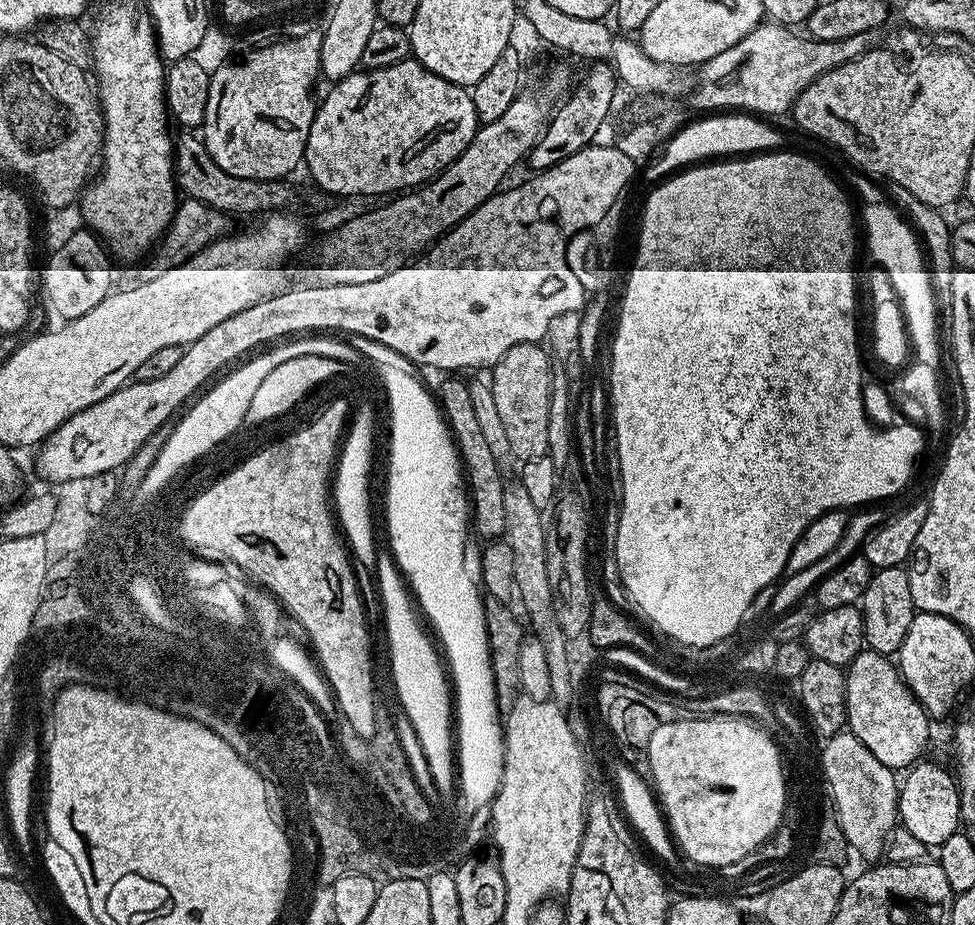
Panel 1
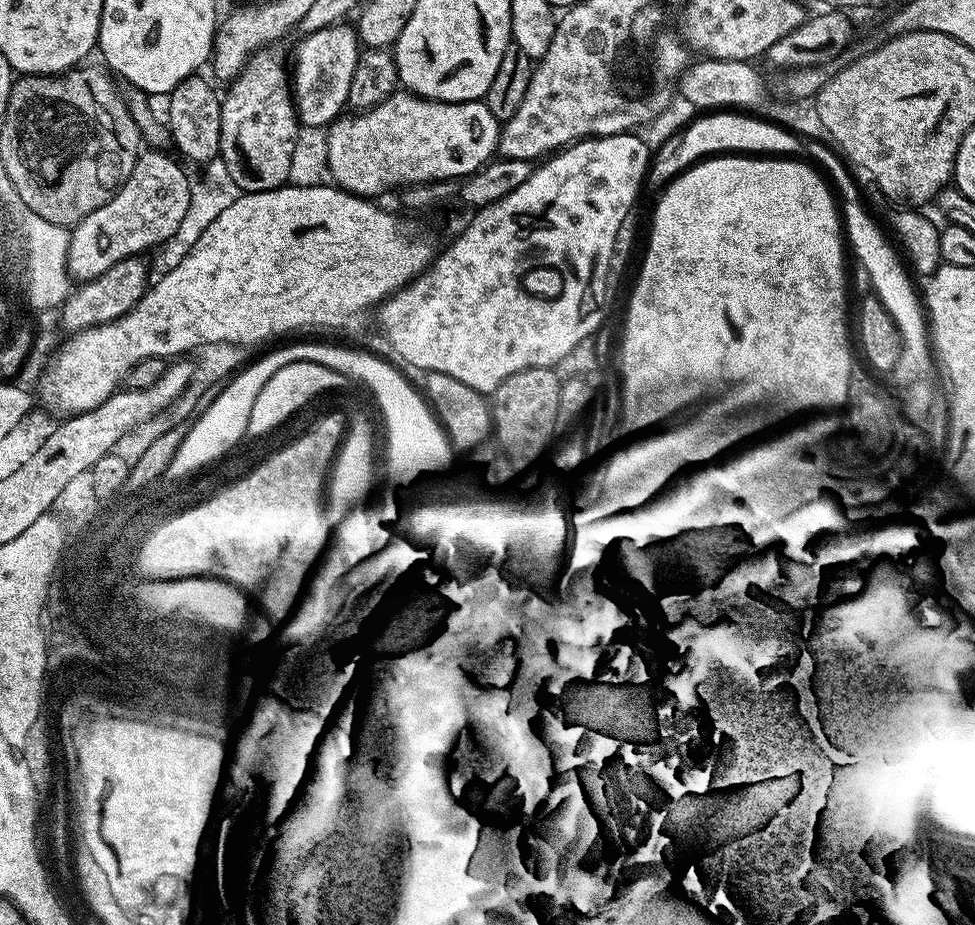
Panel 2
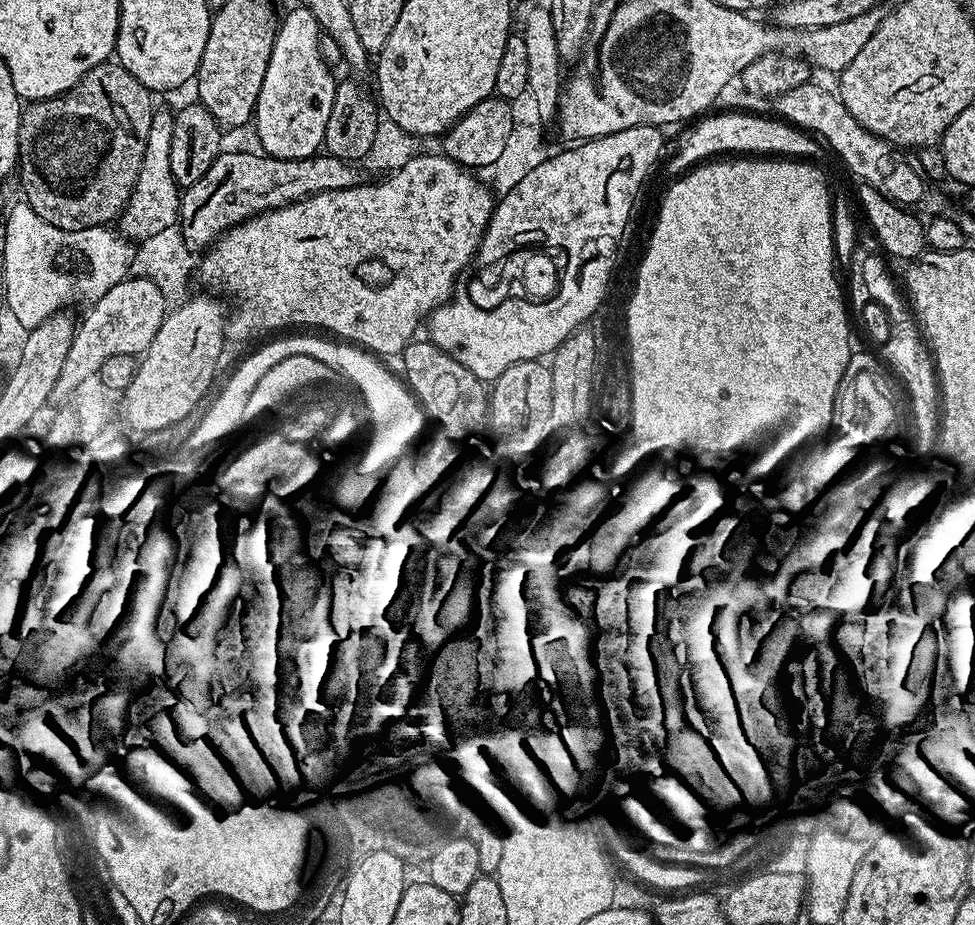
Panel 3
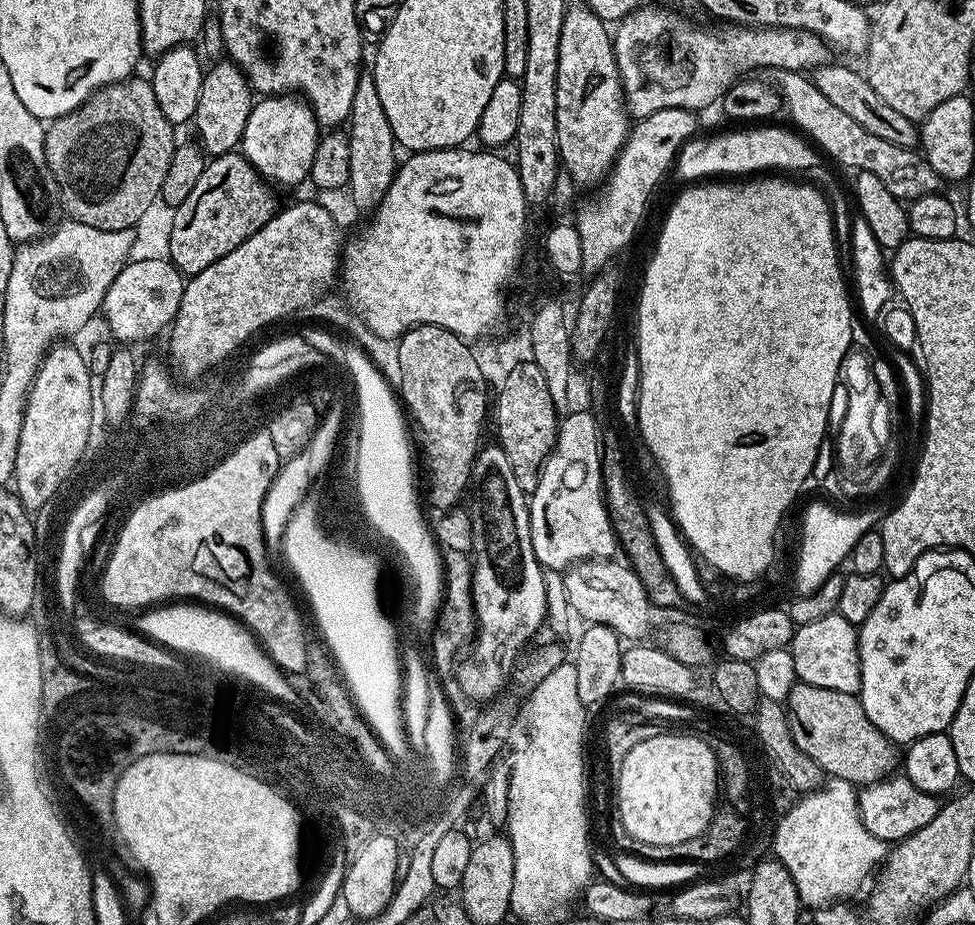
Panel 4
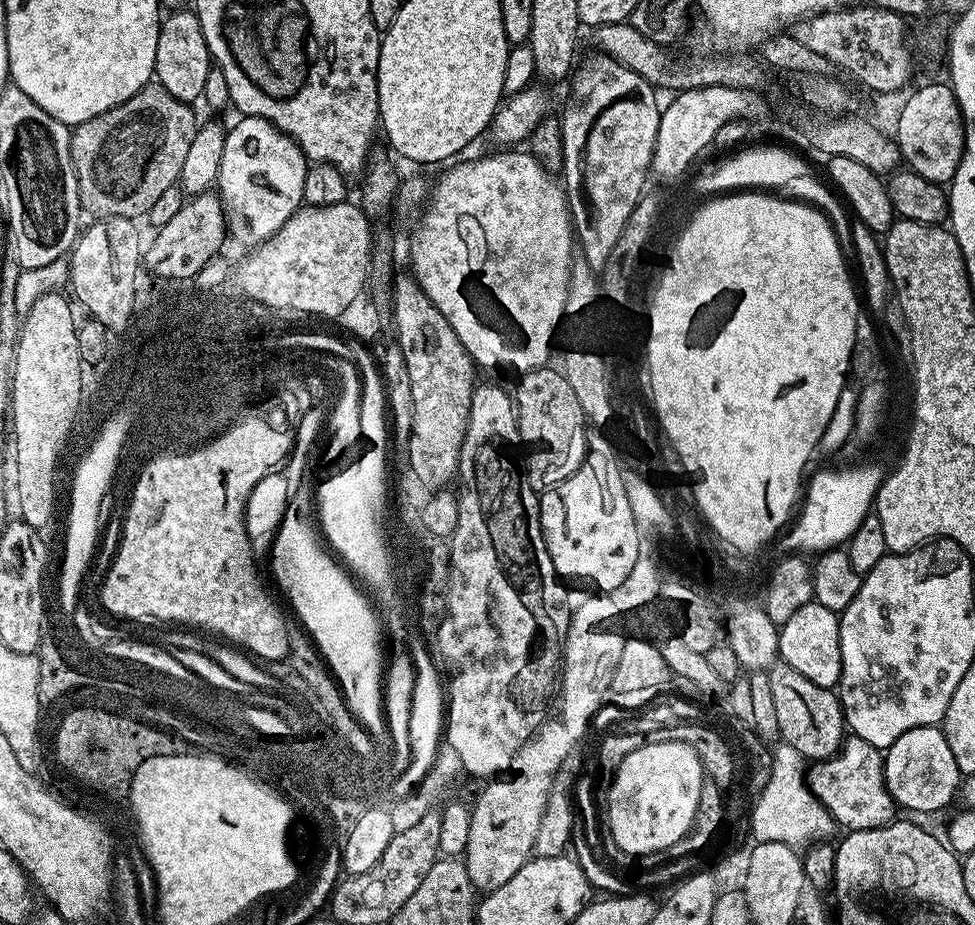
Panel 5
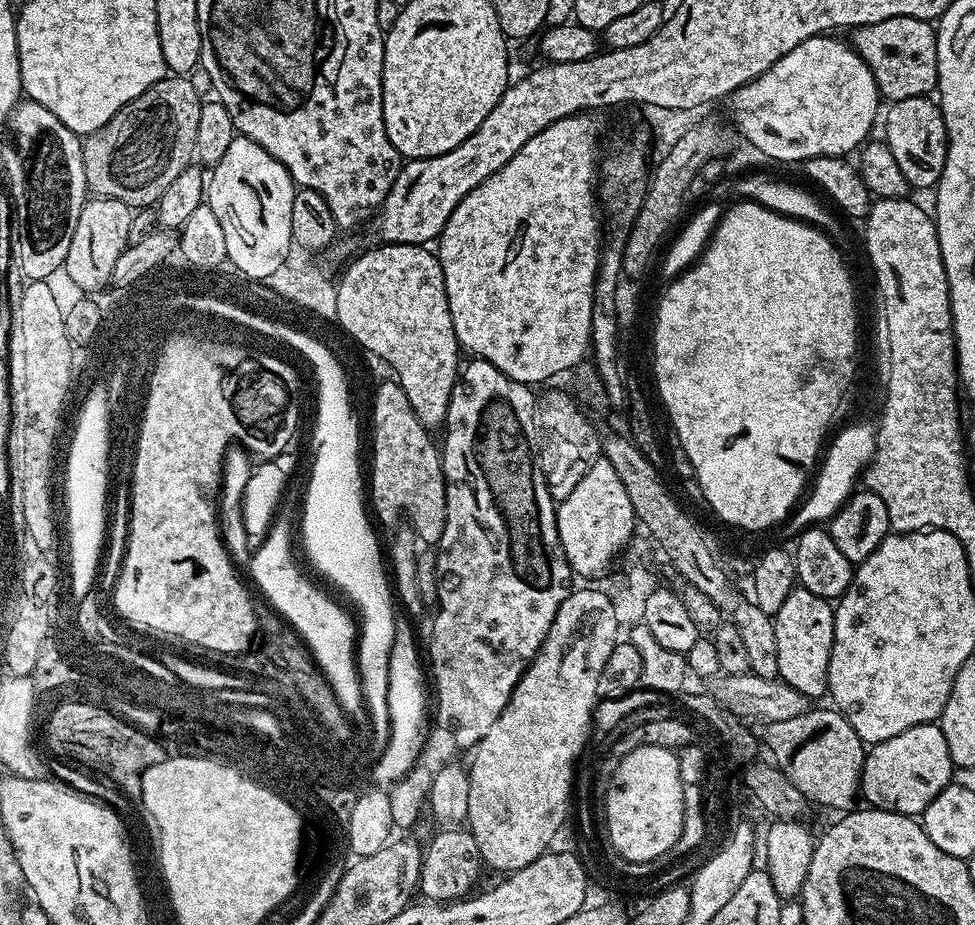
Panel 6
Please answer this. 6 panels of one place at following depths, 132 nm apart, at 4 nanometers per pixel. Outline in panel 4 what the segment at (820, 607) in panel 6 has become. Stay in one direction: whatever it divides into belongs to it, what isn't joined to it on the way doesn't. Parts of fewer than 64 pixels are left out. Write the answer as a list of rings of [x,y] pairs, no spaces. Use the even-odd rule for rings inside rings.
[[[839,612],[826,614],[826,618],[816,618],[814,622],[806,622],[795,629],[790,643],[790,651],[794,660],[796,679],[801,684],[822,686],[826,690],[842,690],[842,694],[857,695],[860,691],[860,638],[857,625],[846,622]]]

